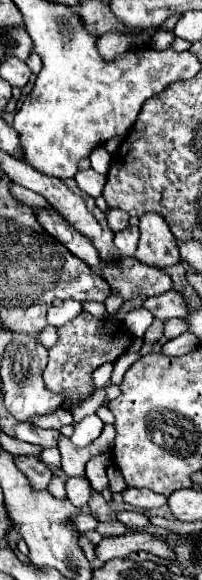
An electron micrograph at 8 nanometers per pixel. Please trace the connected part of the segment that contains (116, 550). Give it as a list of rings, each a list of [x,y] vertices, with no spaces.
[[[135,532],[129,536],[117,536],[117,538],[103,538],[95,546],[95,556],[103,564],[113,558],[127,558],[135,550],[143,550],[143,552],[149,552],[161,558],[173,558],[173,552],[169,552],[169,546],[161,538],[153,538],[143,532]]]

